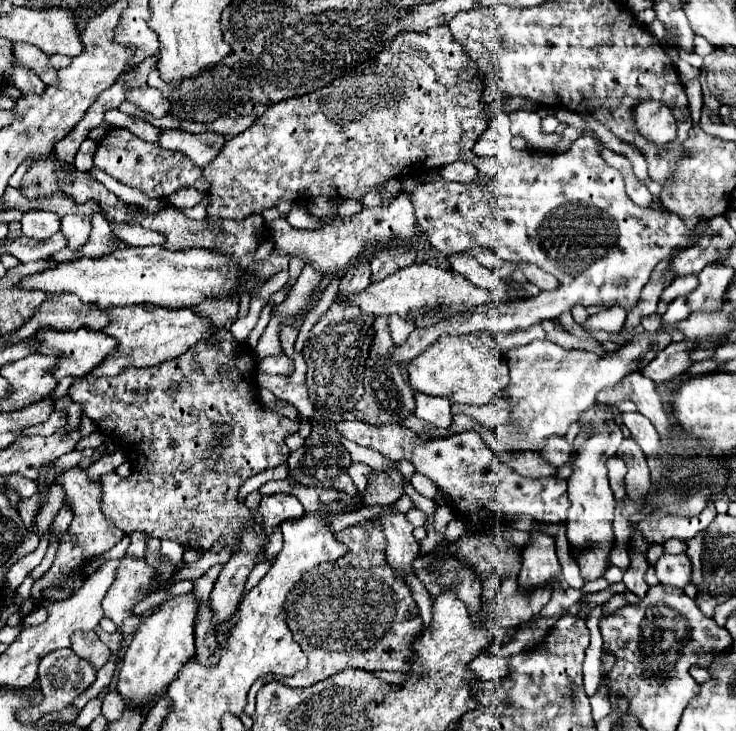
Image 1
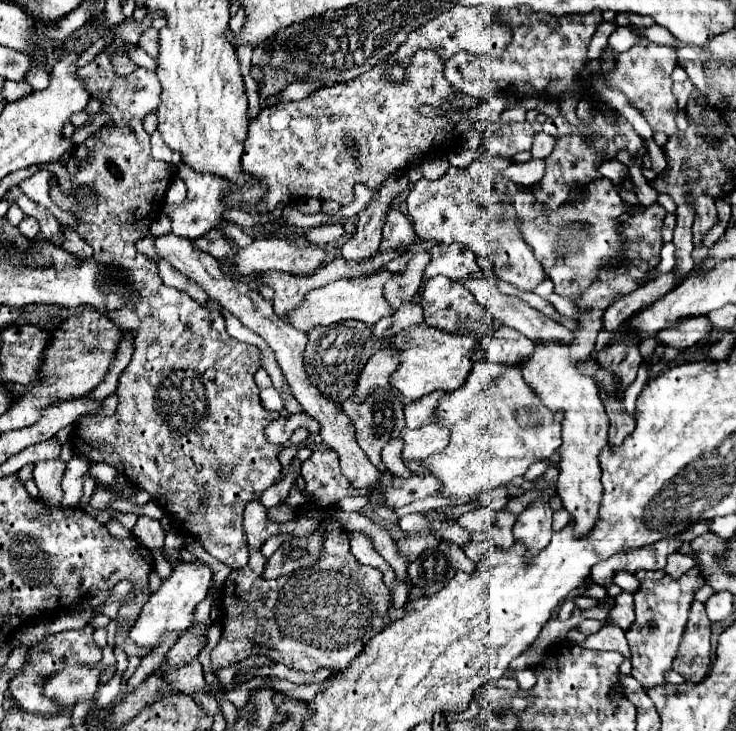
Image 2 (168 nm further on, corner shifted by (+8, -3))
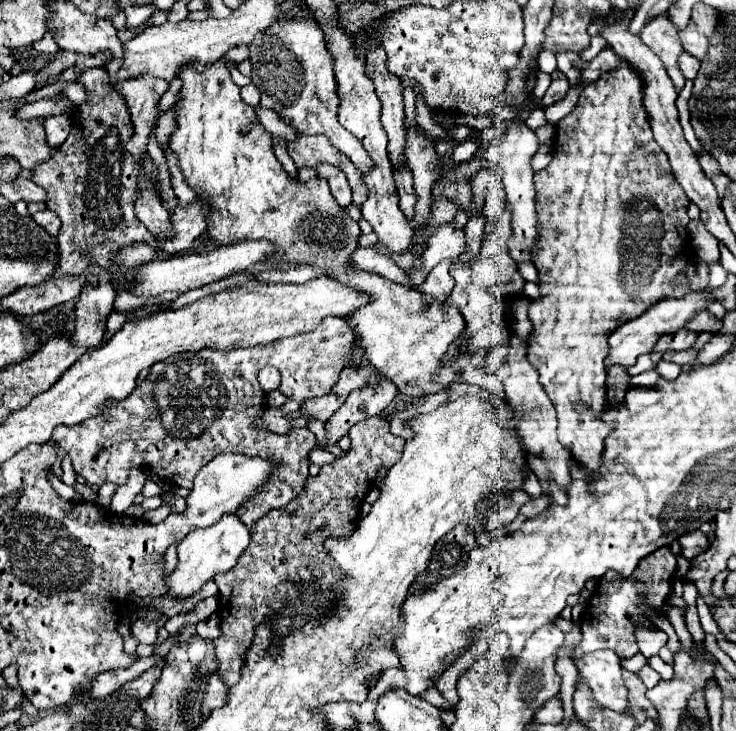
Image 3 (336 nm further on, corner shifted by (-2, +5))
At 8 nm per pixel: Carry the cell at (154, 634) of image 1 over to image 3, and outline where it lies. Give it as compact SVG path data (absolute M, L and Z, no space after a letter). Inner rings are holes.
M234 513L220 517L220 521L216 521L206 529L196 529L188 533L184 541L180 541L178 545L178 567L174 573L168 575L168 595L170 597L194 595L196 591L202 589L202 585L208 579L212 579L218 573L230 571L238 563L248 543L250 543L250 531Z

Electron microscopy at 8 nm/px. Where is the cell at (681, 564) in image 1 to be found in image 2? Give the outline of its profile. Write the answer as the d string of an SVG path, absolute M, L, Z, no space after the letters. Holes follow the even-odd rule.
M670 553L670 555L668 555L668 563L666 563L664 571L666 571L666 575L670 575L670 577L674 577L674 579L676 579L676 577L686 575L692 567L694 567L694 561L692 561L692 557L690 557L690 555Z

